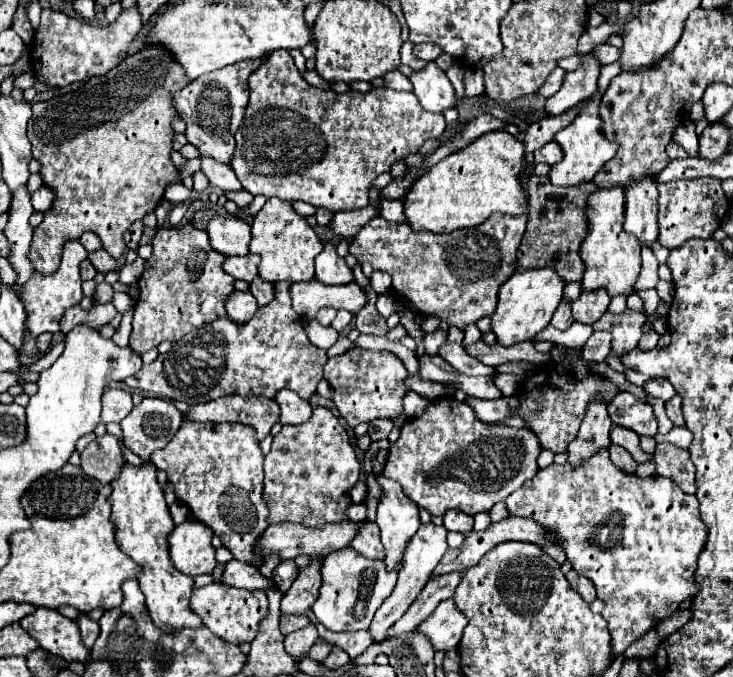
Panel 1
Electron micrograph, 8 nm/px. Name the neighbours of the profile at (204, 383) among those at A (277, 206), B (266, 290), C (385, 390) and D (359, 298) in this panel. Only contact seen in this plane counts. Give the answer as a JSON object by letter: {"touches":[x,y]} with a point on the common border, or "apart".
{"A":{"touches":[283,280]},"B":{"touches":[272,298]},"C":{"touches":[323,368]},"D":{"touches":[292,304]}}

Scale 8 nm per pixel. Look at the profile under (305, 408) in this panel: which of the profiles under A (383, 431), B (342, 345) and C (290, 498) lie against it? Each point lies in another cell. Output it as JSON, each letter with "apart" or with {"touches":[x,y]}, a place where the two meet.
{"A":"apart","B":"apart","C":{"touches":[300,424]}}

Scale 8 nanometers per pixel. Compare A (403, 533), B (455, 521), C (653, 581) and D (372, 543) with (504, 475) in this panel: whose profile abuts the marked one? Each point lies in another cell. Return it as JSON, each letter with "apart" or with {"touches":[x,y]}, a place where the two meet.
{"A":{"touches":[402,489]},"B":{"touches":[460,511]},"C":{"touches":[522,485]},"D":"apart"}

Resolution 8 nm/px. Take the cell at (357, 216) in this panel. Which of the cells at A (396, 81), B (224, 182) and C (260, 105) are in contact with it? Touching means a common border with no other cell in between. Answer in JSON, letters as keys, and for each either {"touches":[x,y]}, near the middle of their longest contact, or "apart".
{"A":"apart","B":"apart","C":{"touches":[351,209]}}

